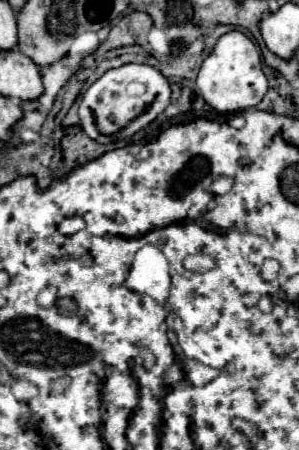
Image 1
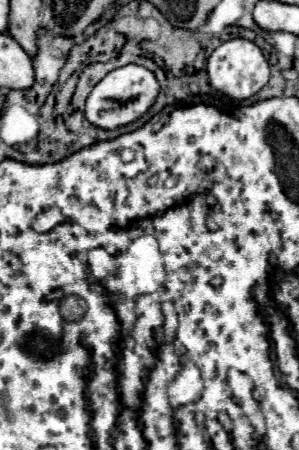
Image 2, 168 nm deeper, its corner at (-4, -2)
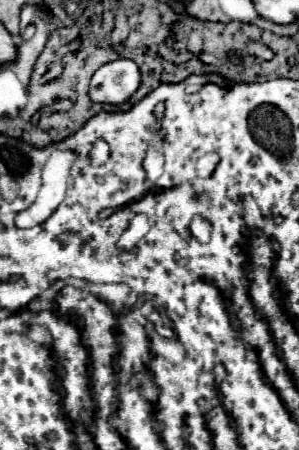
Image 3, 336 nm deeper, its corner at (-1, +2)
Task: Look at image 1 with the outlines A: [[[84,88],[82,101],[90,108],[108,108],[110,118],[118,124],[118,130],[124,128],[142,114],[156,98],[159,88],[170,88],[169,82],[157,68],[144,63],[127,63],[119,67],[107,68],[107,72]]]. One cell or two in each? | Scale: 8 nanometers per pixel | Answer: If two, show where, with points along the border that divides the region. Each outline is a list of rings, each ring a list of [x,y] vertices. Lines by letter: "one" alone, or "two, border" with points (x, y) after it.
A: one

